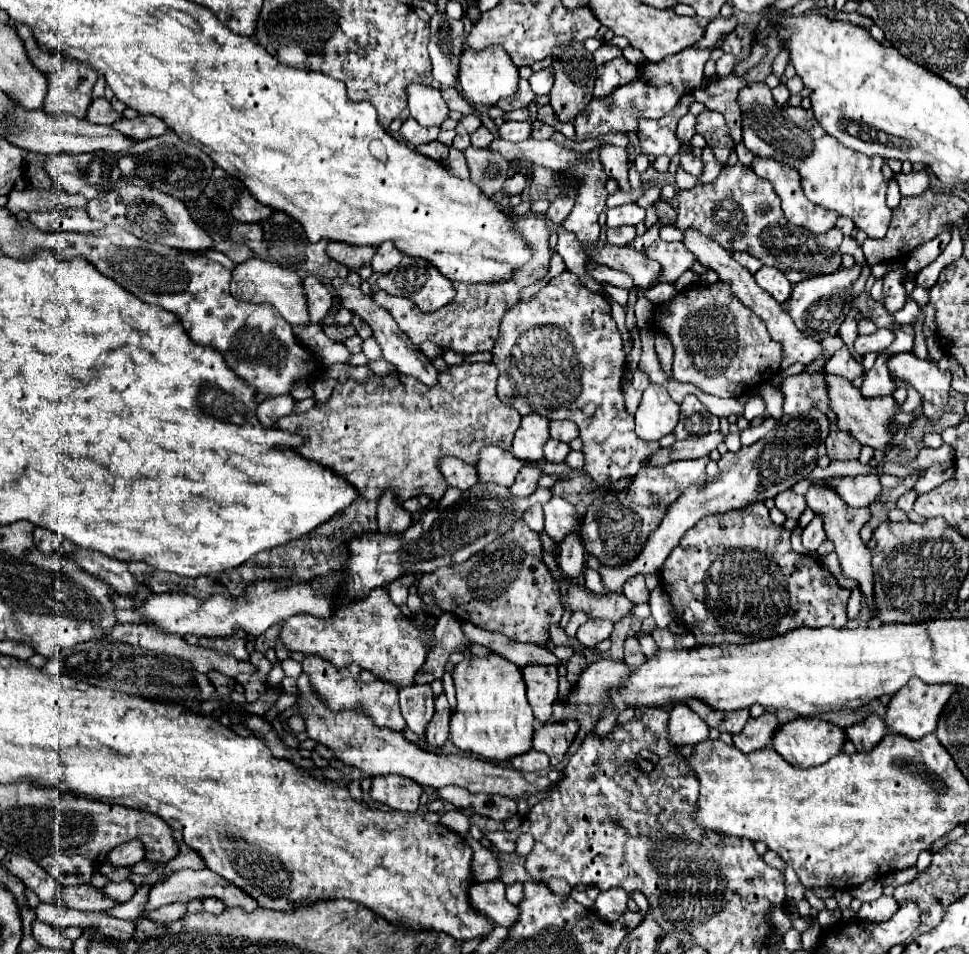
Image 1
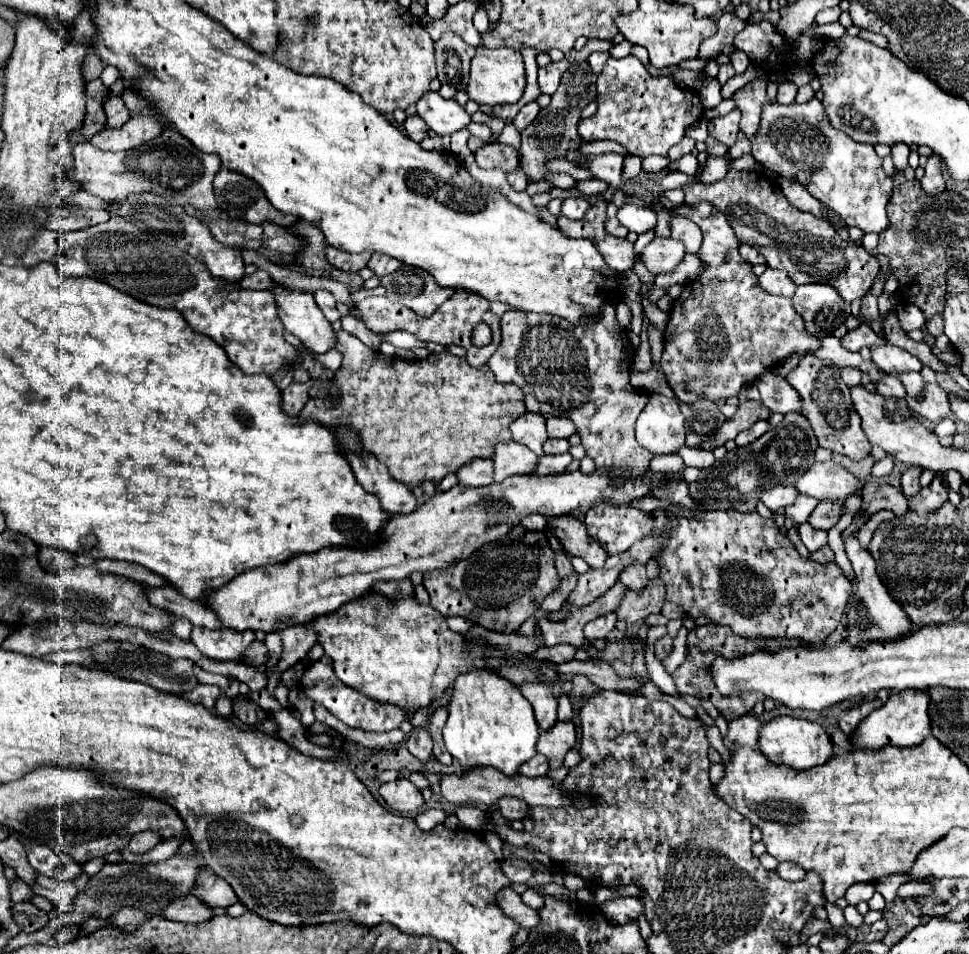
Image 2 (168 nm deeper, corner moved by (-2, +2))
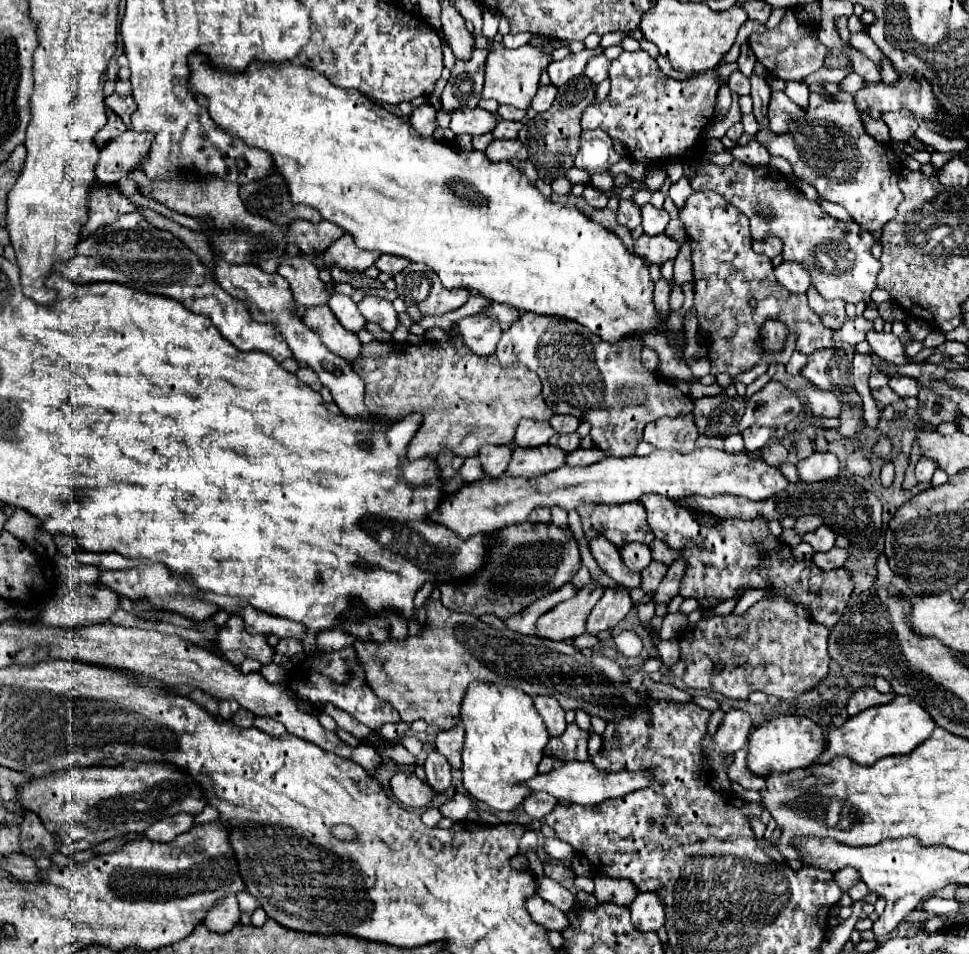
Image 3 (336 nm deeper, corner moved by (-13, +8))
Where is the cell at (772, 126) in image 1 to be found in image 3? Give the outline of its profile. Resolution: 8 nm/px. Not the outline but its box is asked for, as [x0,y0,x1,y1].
[754,92,904,230]

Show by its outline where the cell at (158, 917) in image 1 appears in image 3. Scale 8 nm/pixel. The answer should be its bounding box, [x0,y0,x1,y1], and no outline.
[204,896,240,932]

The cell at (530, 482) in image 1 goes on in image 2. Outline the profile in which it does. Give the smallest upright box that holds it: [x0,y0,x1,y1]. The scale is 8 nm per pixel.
[533,454,571,476]

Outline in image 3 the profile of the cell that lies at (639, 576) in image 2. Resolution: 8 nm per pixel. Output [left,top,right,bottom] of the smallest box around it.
[620,542,652,570]

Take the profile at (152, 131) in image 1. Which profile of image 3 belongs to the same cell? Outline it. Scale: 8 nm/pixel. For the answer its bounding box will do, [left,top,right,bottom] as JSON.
[96,130,152,186]

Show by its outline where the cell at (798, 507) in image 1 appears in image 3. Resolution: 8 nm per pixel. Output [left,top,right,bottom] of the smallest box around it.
[432,448,788,538]

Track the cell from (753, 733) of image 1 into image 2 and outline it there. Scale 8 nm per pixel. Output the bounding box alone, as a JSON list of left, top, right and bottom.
[723,714,763,748]

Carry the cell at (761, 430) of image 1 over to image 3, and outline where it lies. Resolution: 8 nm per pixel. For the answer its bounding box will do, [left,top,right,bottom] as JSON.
[742,426,774,452]

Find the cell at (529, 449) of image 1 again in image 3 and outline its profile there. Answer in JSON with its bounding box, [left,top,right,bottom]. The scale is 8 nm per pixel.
[516,420,554,448]

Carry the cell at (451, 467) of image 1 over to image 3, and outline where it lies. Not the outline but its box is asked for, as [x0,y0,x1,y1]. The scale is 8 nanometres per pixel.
[480,446,512,478]

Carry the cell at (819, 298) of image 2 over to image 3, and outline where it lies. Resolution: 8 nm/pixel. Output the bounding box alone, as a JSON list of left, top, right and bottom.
[806,286,846,330]

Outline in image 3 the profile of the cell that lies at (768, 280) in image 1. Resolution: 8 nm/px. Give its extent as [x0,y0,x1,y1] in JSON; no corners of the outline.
[774,262,812,292]

